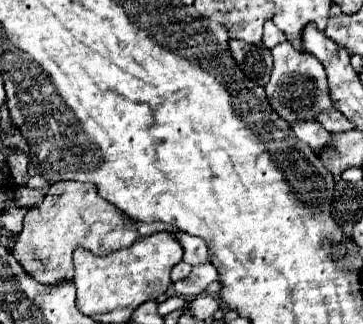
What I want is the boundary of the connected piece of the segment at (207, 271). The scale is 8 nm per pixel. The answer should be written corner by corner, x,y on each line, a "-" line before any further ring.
204,263
204,265
194,267
188,277
176,281
176,283
174,283
174,289
176,289
176,293
182,295
182,297
196,297
196,295
204,293
206,287
208,287
212,281
218,281
218,271
214,269
212,263

